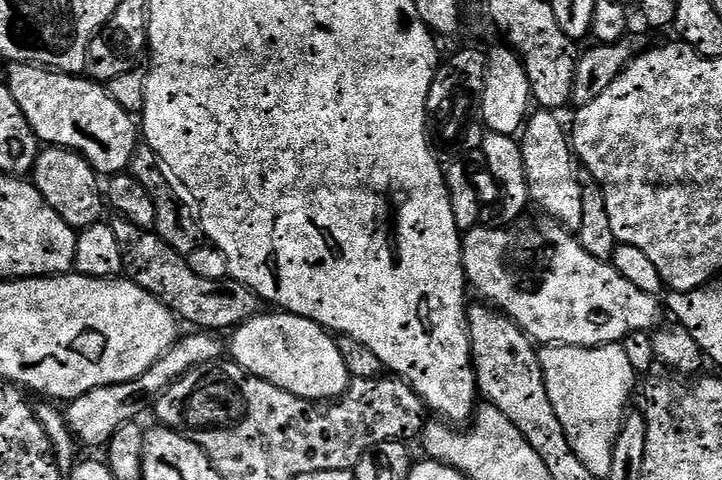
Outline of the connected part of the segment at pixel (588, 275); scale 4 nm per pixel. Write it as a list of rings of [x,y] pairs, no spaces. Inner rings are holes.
[[[571,231],[548,232],[548,244],[557,244],[562,249],[562,260],[560,256],[552,260],[552,272],[548,272],[544,288],[534,294],[511,292],[502,298],[503,311],[537,345],[569,344],[586,348],[595,332],[596,344],[620,344],[630,333],[647,332],[661,323],[661,301],[628,282],[609,261],[586,254]],[[595,300],[596,316],[584,308],[584,304],[592,304]]]

